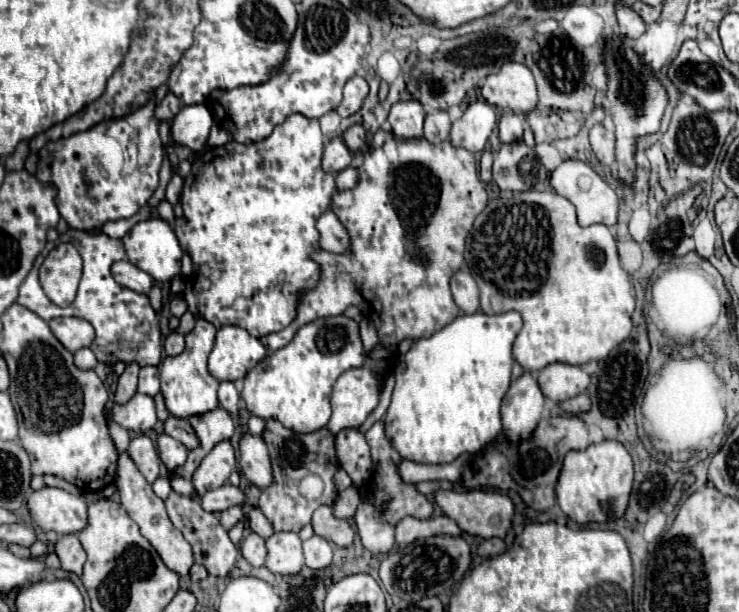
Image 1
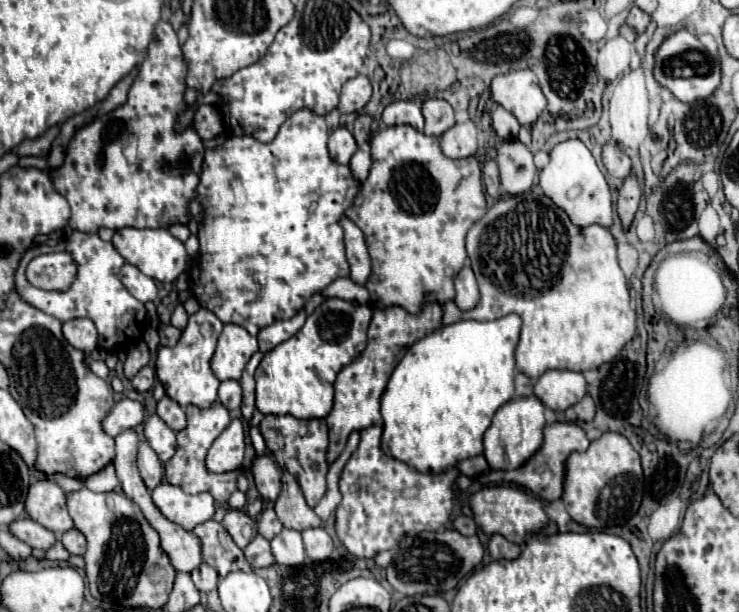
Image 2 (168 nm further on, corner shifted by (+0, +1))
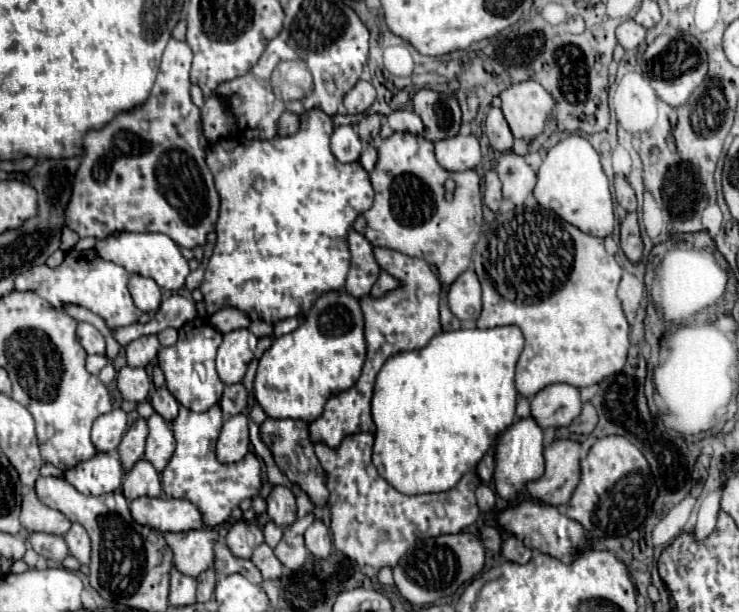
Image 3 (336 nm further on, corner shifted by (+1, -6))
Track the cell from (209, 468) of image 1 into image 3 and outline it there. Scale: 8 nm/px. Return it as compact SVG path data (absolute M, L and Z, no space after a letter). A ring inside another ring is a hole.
M239 413L229 417L223 423L219 441L217 441L217 457L223 463L241 461L249 451L249 417Z

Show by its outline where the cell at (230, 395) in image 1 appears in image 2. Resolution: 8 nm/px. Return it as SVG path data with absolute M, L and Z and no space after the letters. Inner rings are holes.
M226 380L218 388L218 400L228 408L228 410L238 410L242 402L242 388L236 380Z

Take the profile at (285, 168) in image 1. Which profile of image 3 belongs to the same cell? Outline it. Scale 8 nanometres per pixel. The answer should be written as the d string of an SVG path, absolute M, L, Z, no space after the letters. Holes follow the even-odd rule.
M309 109L301 115L301 129L291 137L273 137L273 139L246 139L242 134L237 138L222 138L213 143L207 151L207 165L215 177L215 187L221 197L221 213L217 221L217 243L213 247L213 253L205 267L205 281L201 285L203 301L207 307L207 313L213 315L215 311L223 307L237 307L243 313L247 313L251 319L263 319L269 325L287 319L297 317L301 311L305 311L319 293L327 293L331 289L343 289L345 277L349 271L349 245L347 245L347 233L357 219L357 215L365 213L373 205L373 187L369 181L369 173L361 167L359 161L355 163L339 163L329 147L329 137L333 131L333 121L329 115L325 115L321 109Z

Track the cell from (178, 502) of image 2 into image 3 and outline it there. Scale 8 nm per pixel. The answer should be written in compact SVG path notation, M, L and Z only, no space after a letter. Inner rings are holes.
M139 497L129 503L131 515L137 523L157 531L189 531L201 529L203 521L199 511L189 501L165 497Z

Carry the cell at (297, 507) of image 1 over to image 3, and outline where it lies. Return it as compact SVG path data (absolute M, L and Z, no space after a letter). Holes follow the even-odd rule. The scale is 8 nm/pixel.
M265 419L265 423L259 427L259 435L261 441L271 449L277 467L287 475L287 479L299 485L315 505L325 505L327 487L323 481L323 467L313 451L313 443L309 441L309 423L295 419Z

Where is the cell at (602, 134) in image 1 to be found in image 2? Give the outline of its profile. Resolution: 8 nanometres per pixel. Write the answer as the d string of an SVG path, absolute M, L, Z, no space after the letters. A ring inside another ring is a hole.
M604 144L602 148L602 162L608 170L610 176L618 178L618 180L624 180L626 176L632 174L632 164L630 164L630 158L618 148L618 144Z

